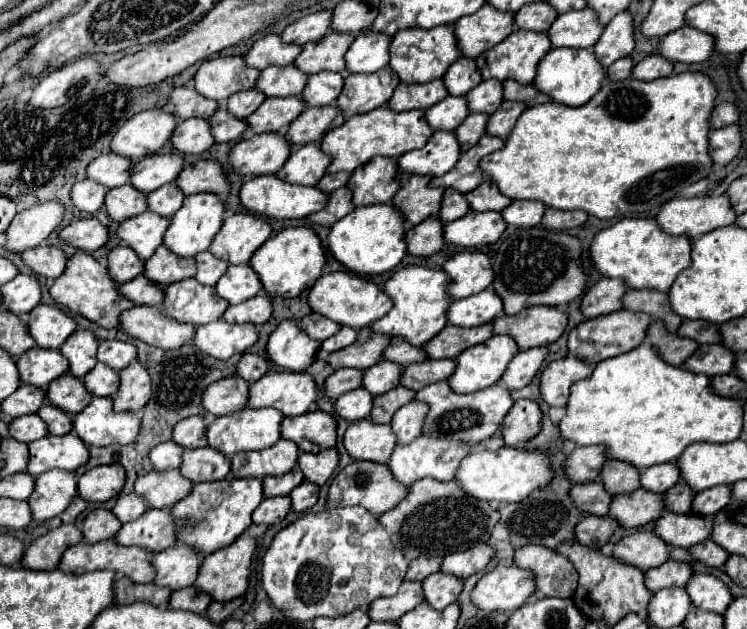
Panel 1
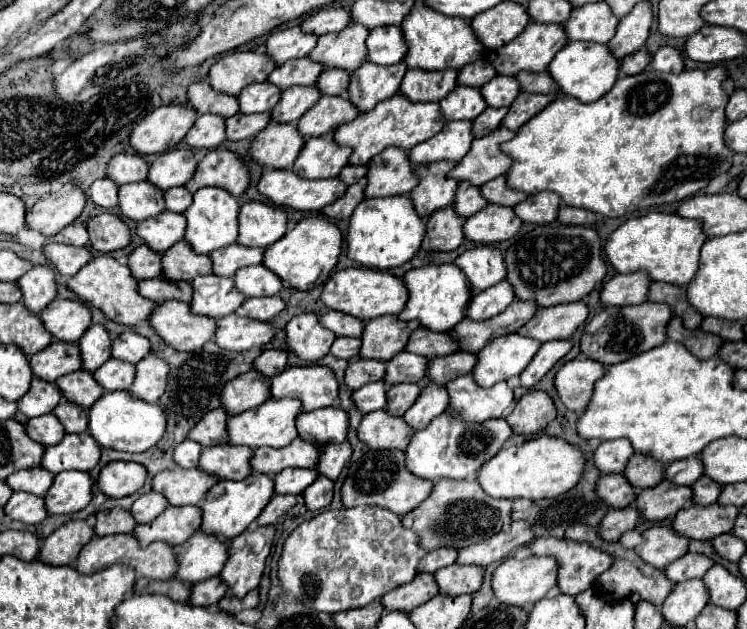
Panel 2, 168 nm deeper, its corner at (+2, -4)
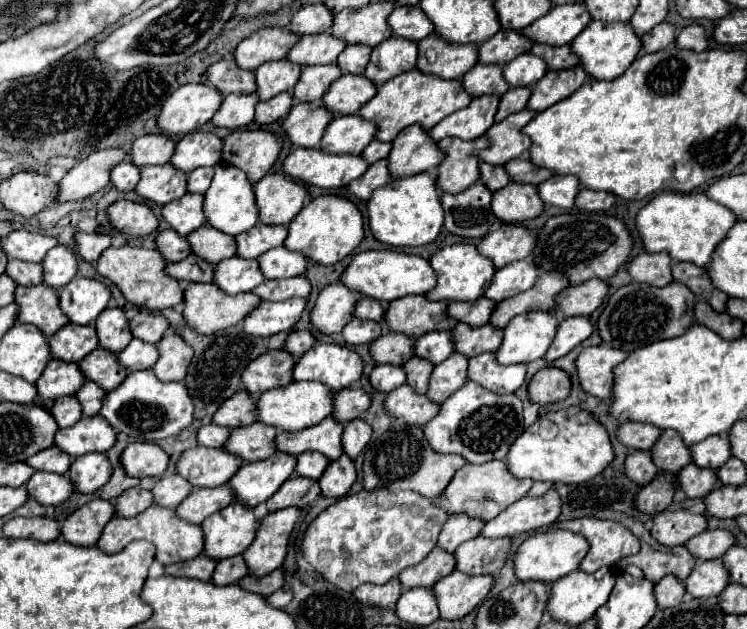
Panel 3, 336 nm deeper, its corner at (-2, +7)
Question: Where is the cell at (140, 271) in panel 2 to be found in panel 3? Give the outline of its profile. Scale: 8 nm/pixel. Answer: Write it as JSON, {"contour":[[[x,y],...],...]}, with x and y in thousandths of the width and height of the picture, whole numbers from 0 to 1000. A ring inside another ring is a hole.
{"contour":[[[220,366],[209,375],[209,394],[222,417],[241,417],[254,404],[254,391],[249,378],[230,366]]]}

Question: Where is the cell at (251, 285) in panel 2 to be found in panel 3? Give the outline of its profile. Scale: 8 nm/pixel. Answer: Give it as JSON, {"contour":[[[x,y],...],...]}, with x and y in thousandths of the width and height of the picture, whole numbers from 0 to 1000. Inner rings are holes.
{"contour":[[[380,391],[359,397],[356,404],[345,407],[348,429],[356,445],[375,445],[375,442],[391,442],[402,439],[410,426],[410,410],[404,404],[388,401]]]}

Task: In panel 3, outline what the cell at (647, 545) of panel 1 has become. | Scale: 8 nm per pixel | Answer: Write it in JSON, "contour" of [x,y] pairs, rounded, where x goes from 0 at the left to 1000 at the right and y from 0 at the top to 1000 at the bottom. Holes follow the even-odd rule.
{"contour":[[[889,811],[878,817],[873,827],[873,855],[894,871],[916,868],[926,852],[945,843],[945,820],[926,817],[921,811]]]}

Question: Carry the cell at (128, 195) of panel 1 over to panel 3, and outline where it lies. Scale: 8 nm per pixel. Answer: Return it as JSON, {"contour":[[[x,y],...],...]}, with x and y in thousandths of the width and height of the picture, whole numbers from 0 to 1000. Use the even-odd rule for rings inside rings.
{"contour":[[[228,261],[193,264],[187,267],[182,308],[220,328],[222,321],[230,321],[249,308],[249,277],[236,273],[236,267]]]}

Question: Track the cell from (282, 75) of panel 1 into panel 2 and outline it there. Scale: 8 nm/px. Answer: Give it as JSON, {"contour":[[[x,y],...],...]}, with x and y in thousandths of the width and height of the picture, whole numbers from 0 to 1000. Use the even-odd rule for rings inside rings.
{"contour":[[[402,91],[402,94],[388,94],[386,100],[369,107],[361,116],[359,129],[372,135],[375,141],[386,141],[391,135],[420,135],[431,113],[434,113],[431,100],[423,100],[412,91]]]}

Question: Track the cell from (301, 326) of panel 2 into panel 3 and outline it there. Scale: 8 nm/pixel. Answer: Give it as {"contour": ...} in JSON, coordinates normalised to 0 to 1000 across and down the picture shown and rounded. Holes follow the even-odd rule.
{"contour":[[[450,448],[436,455],[415,496],[418,521],[434,534],[452,531],[471,509],[471,490],[482,474],[479,464],[461,458],[461,452]]]}

